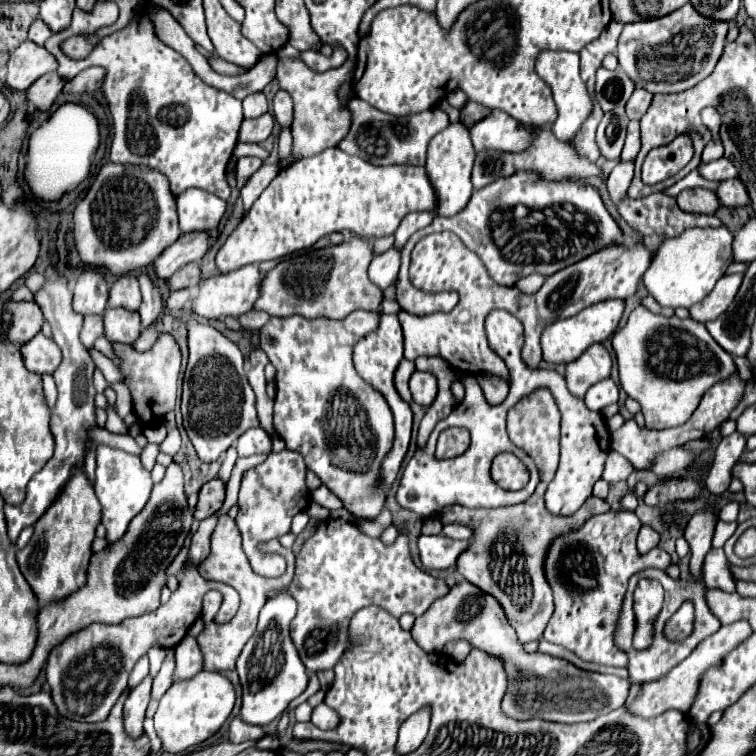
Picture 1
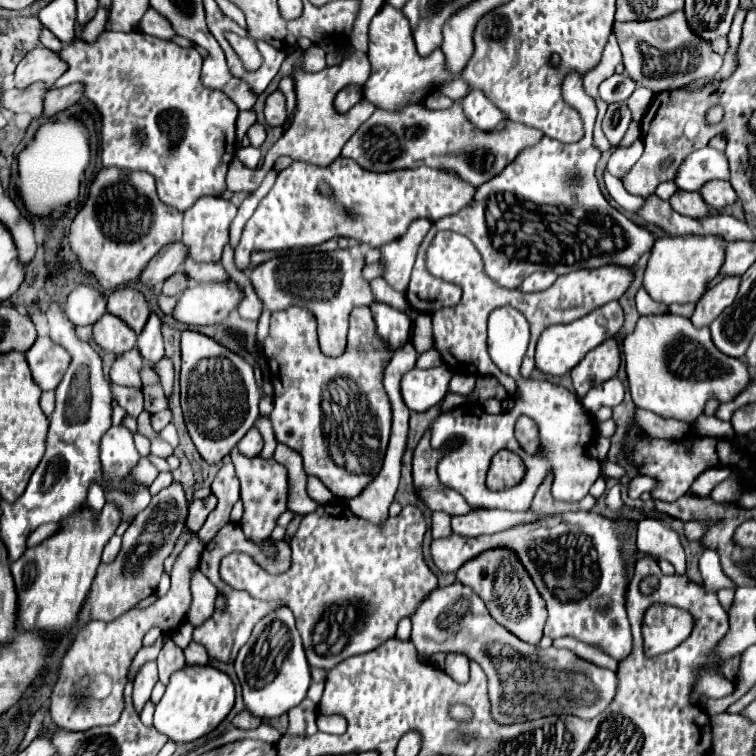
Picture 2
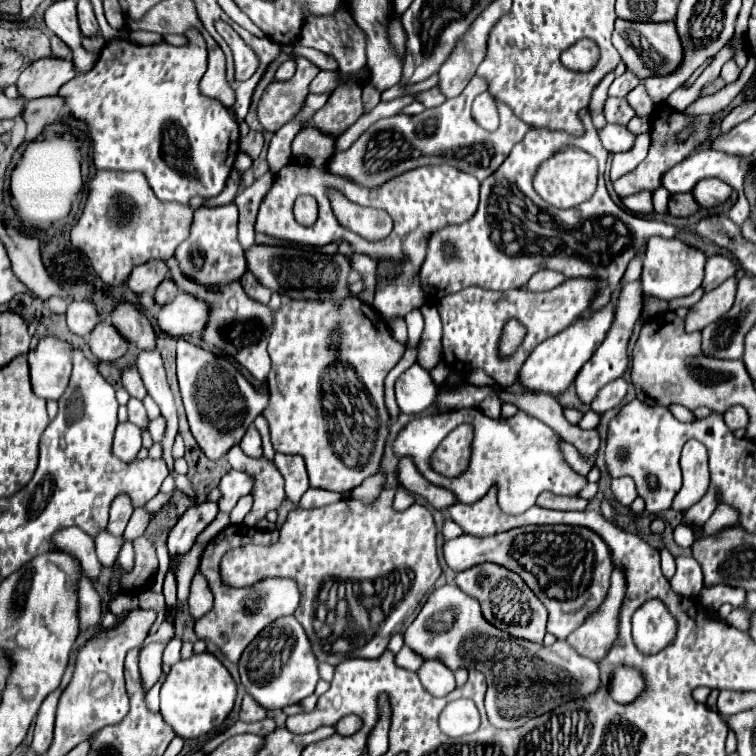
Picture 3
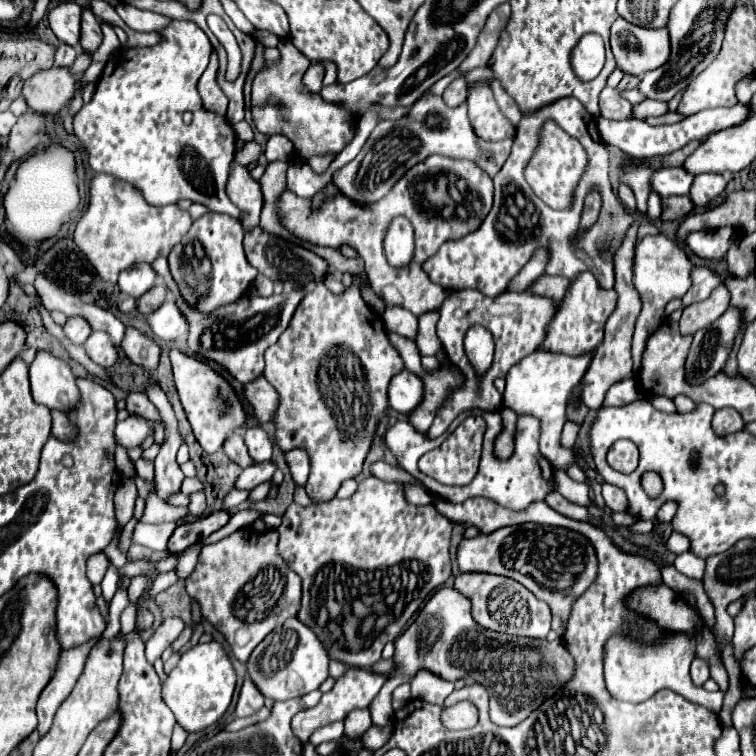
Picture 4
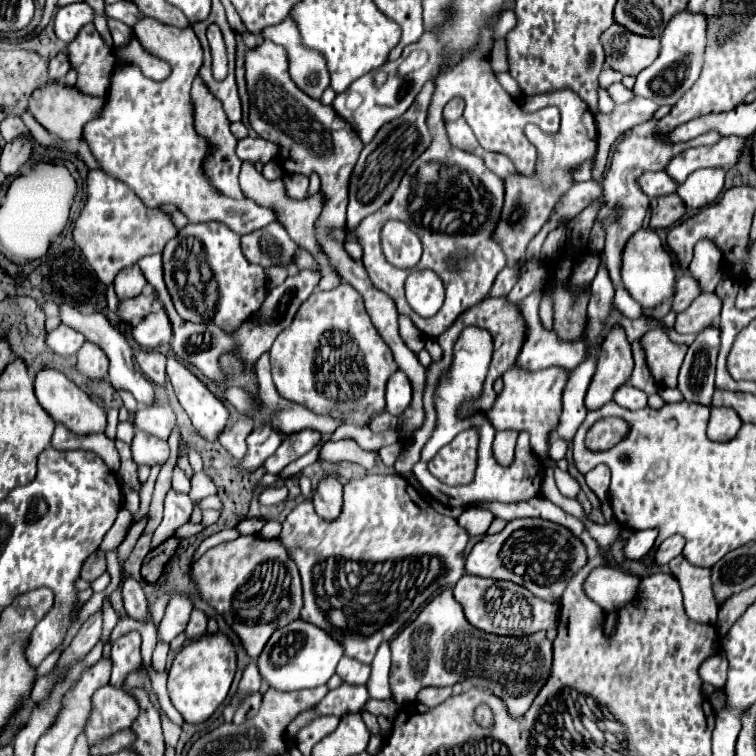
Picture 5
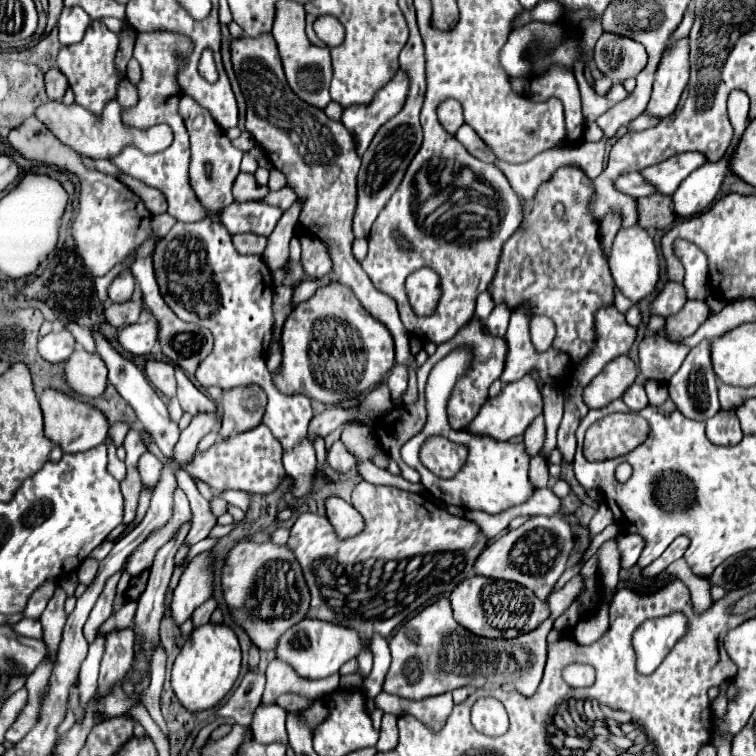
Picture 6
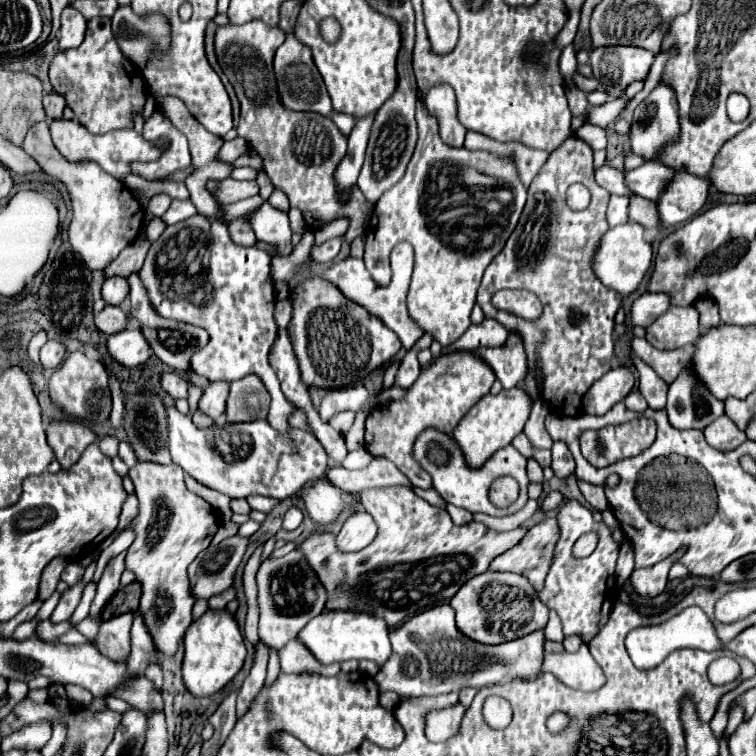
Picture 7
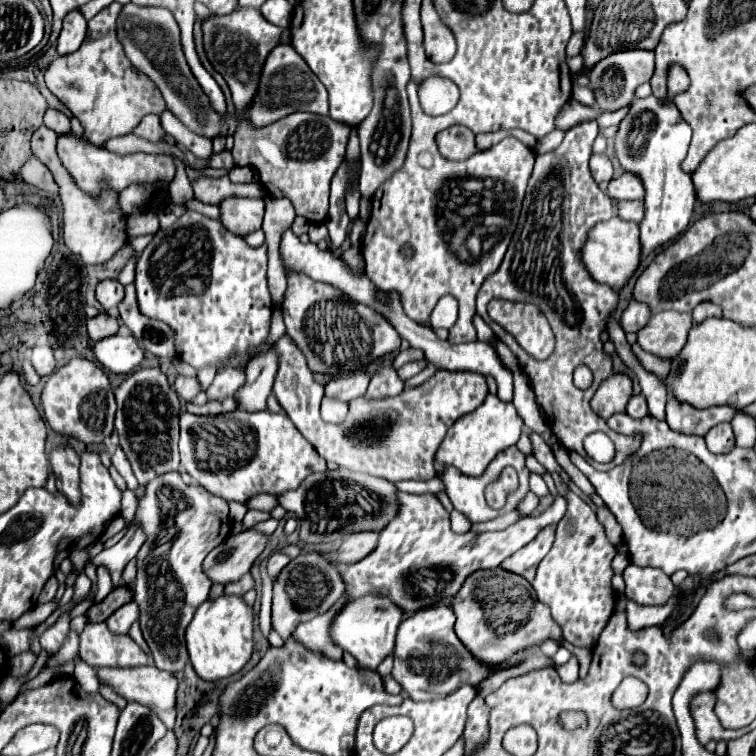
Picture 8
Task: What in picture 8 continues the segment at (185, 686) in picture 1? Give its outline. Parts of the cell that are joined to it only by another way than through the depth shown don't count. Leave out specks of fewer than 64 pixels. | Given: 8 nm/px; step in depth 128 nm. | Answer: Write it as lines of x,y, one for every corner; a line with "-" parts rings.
220,596
206,600
194,614
186,628
186,648
194,672
200,680
216,682
236,674
252,656
252,606
244,604
240,596

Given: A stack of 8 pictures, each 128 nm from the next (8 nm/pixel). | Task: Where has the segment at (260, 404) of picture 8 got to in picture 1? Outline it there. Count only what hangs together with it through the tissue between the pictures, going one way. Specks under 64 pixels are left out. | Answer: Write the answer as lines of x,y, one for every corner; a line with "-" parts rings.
292,450
270,452
262,464
244,472
238,496
240,510
236,516
236,524
244,540
244,552
254,572
256,572
256,544
288,534
292,518
308,508
310,490
306,486
306,472
308,468
304,464
304,458

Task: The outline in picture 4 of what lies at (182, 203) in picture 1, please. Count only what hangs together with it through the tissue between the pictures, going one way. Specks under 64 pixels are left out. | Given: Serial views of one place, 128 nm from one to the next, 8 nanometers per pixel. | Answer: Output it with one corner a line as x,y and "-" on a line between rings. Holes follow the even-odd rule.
208,212
194,220
190,232
184,236
180,244
174,246
174,250
168,256
170,272
180,286
180,292
186,302
196,306
200,312
212,312
218,306
236,302
252,284
252,280
258,276
256,268
252,268
244,256
242,248
244,228
238,220
232,220
232,216
-
204,256
210,260
210,272
208,280
204,284

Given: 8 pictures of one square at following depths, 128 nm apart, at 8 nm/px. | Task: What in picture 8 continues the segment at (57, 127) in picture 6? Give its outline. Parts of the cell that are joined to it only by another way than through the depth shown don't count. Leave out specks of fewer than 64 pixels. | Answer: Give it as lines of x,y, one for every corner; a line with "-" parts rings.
72,132
58,136
58,156
64,164
64,168
72,174
80,190
98,196
100,190
112,188
116,192
122,192
126,186
134,182
156,182
156,180
172,180
174,178
174,162
166,154
144,154
144,152
134,152
134,154
114,154
106,150
104,146
96,146
88,142
82,136
76,136

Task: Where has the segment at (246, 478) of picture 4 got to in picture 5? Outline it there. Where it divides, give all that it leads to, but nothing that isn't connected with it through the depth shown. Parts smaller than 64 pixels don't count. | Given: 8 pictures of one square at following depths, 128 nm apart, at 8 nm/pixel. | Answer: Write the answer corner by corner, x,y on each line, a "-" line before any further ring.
306,428
306,430
300,430
296,434
290,434
282,446
274,452
274,456
270,456
262,468
268,472
268,474
278,474
282,468
286,468
290,462
298,460
302,454
310,452
318,442
324,440
324,434
318,432
318,430
312,430
312,428

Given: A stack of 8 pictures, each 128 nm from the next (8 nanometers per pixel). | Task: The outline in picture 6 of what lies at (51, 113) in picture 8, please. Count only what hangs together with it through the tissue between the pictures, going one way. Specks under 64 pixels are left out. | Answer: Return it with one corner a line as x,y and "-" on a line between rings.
54,66
46,72
46,94
50,100
60,100
68,88
68,80

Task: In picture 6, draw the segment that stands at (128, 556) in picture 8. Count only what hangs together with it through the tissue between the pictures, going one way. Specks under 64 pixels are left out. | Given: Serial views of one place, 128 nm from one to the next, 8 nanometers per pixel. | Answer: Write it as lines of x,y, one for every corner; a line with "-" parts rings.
120,572
114,574
108,582
106,582
106,588
102,590
96,606
92,608
86,624
84,624
84,636
88,640
88,644
92,644
92,640
96,640
98,636
98,628
112,616
112,600
114,600
114,594
116,594
116,584
120,580

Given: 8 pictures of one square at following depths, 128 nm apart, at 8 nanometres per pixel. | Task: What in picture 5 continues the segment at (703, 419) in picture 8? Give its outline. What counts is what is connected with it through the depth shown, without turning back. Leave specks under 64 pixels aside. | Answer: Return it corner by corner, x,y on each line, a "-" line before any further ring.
720,326
702,330
690,344
680,368
680,392
688,402
710,404
714,392
714,370
720,352

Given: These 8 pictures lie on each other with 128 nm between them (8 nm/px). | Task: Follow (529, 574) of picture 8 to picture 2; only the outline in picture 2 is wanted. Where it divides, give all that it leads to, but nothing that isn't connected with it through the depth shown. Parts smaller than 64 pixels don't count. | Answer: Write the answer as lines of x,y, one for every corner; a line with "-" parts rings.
568,512
532,524
520,524
492,536
464,538
452,534
432,540
430,556
440,572
456,572
472,556
496,546
508,546
518,552
536,588
546,600
546,636
552,640
560,636
576,638
600,648
614,660
624,660
624,656
632,652
632,634
626,616
628,558
622,550
616,520
594,512

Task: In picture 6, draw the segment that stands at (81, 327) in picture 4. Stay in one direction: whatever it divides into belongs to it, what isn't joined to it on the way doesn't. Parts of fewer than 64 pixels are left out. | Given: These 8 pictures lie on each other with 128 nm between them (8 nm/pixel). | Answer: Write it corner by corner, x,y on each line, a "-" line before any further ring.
56,330
40,338
38,352
48,362
64,362
76,348
76,338
68,330

